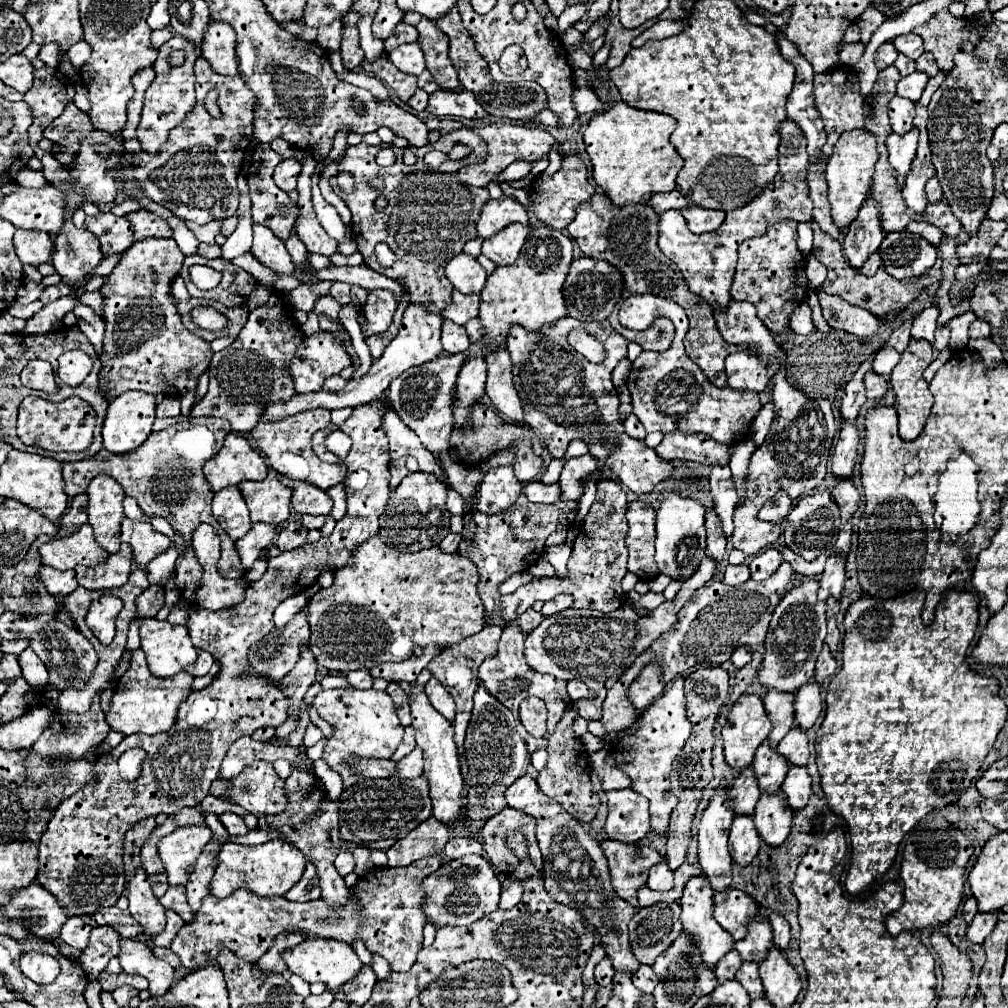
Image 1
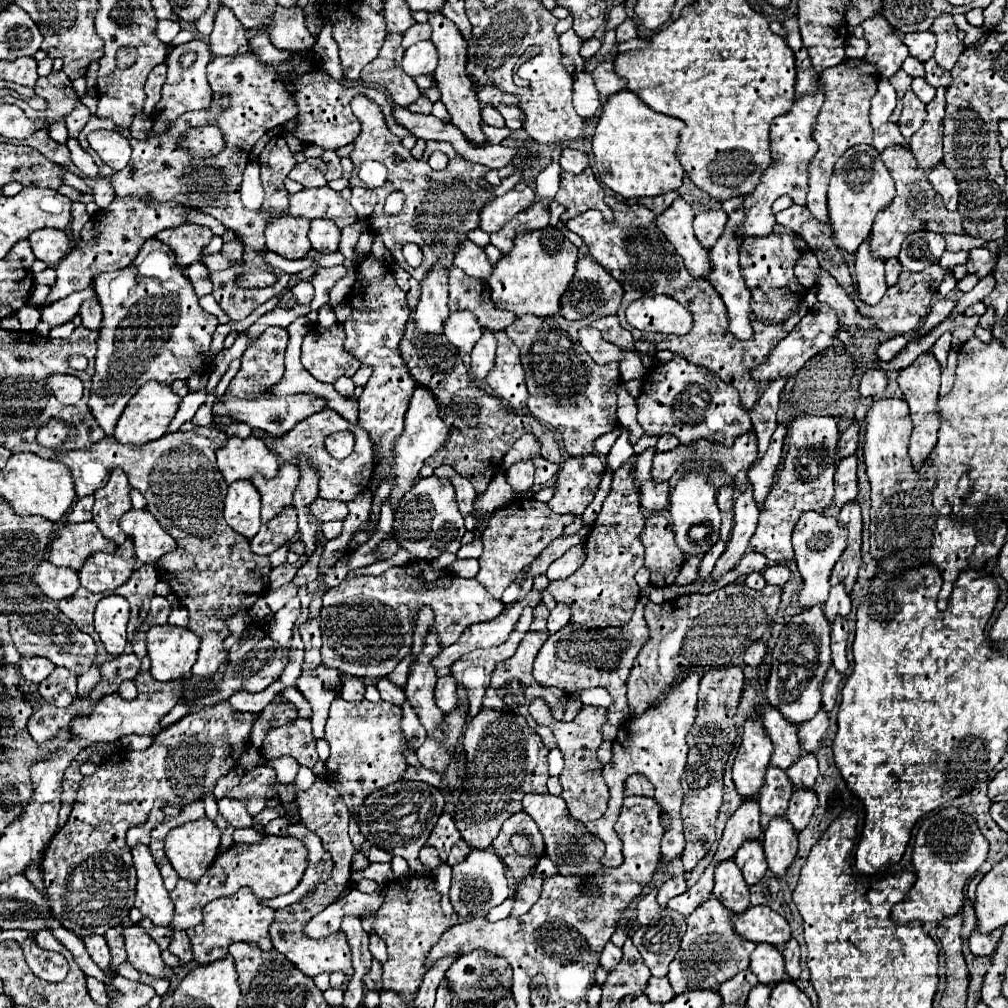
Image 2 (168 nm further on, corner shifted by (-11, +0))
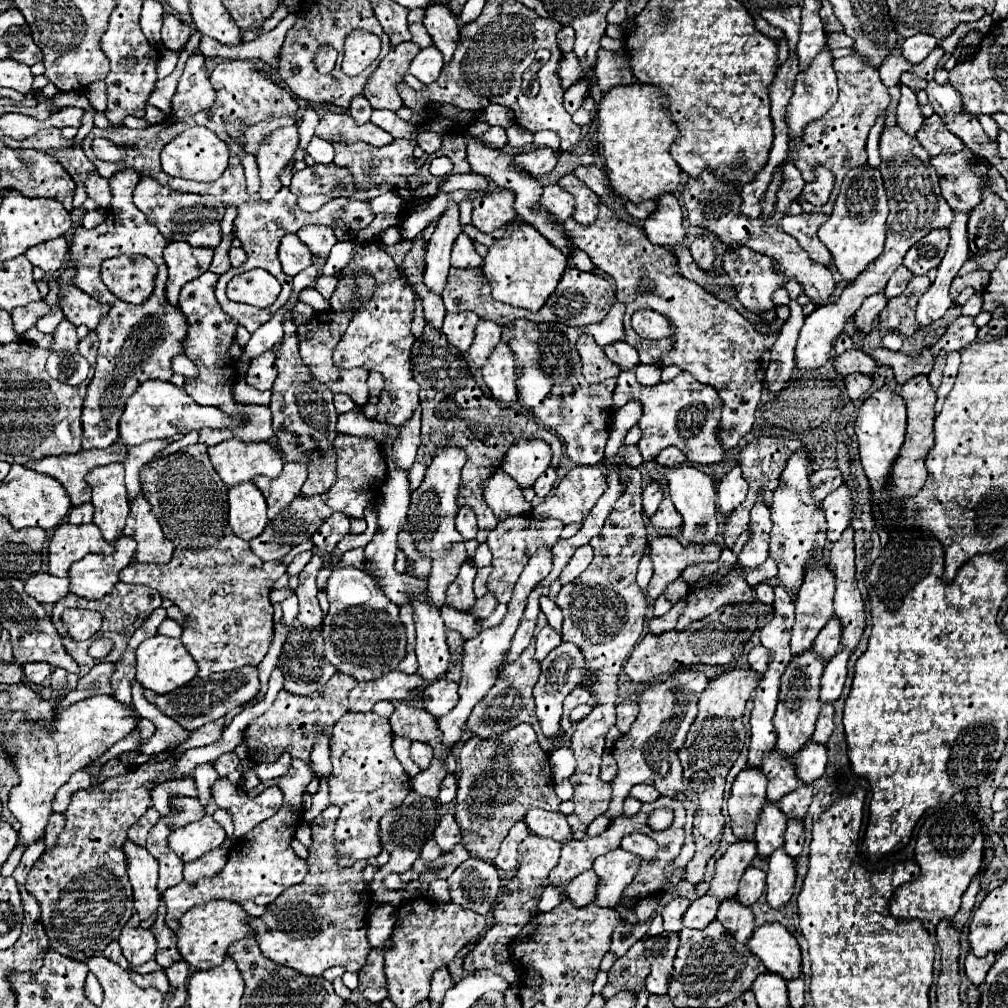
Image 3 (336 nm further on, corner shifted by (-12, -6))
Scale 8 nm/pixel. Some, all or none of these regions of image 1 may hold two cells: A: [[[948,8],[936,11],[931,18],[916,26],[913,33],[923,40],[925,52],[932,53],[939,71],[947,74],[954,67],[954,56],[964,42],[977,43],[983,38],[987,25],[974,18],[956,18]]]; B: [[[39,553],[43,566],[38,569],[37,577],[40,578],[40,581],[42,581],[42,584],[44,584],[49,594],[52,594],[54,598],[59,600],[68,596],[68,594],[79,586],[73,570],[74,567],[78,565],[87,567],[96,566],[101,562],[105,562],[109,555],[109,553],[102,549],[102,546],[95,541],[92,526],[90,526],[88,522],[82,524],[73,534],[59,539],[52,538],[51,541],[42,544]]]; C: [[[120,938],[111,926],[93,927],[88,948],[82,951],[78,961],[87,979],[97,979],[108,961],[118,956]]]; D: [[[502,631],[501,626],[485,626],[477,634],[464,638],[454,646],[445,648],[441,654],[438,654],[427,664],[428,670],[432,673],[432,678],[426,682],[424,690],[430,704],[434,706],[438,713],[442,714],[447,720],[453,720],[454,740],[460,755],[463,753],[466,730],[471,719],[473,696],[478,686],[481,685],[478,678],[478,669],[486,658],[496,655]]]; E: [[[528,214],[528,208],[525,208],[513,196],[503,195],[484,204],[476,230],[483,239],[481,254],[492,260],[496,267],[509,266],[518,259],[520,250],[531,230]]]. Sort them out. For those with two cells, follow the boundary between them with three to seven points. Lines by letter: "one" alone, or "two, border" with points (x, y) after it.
A: one
B: two, border (43, 565), (50, 565), (61, 570), (72, 569)
C: one
D: two, border (432, 677), (438, 680), (452, 698), (454, 703), (453, 719)
E: two, border (528, 224), (513, 221), (496, 233), (483, 239)

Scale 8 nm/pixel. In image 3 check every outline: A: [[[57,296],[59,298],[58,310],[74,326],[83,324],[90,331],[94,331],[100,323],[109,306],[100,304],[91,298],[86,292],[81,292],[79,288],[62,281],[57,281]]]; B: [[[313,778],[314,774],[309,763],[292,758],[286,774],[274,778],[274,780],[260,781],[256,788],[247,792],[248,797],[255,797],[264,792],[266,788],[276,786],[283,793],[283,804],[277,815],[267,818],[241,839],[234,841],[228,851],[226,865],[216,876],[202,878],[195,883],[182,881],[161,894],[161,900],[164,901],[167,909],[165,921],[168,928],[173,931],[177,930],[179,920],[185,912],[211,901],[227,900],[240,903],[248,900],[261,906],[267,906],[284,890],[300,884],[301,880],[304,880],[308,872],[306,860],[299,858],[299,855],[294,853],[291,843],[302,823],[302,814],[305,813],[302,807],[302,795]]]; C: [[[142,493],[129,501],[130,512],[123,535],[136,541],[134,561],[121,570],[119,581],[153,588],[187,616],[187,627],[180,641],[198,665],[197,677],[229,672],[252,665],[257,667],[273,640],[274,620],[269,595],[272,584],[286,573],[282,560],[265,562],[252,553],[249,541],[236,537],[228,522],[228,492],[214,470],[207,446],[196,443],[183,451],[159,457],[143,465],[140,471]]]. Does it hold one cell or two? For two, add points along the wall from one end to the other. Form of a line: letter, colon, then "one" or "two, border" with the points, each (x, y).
A: one
B: one
C: two, border (143, 492), (161, 530), (171, 542), (174, 550), (166, 563), (134, 561)

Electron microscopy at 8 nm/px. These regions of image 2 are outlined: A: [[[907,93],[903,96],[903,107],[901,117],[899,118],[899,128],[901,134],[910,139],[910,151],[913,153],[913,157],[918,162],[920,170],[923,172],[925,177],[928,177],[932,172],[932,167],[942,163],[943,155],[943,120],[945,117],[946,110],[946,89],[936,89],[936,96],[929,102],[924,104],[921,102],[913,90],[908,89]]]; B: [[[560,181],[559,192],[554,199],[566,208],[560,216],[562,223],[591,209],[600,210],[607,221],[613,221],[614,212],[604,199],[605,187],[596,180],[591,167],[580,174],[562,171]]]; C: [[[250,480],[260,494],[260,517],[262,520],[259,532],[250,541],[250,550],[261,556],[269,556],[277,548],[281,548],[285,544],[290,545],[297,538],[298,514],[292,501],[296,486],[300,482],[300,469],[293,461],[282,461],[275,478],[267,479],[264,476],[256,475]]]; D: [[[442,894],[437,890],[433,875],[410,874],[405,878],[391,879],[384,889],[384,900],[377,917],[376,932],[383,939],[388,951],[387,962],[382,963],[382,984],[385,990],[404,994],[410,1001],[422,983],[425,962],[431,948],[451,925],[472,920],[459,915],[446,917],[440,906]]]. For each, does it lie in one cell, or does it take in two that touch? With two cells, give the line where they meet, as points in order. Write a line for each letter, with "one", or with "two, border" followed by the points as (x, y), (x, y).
A: two, border (926, 105), (924, 119), (910, 138)
B: one
C: two, border (292, 506), (283, 508), (262, 524)
D: one

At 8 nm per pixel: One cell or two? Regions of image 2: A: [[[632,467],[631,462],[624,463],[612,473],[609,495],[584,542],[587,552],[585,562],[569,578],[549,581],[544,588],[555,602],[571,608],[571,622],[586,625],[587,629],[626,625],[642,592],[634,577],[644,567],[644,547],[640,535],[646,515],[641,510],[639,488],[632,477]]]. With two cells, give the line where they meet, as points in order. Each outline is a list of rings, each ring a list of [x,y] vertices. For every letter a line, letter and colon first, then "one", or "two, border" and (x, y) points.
A: one

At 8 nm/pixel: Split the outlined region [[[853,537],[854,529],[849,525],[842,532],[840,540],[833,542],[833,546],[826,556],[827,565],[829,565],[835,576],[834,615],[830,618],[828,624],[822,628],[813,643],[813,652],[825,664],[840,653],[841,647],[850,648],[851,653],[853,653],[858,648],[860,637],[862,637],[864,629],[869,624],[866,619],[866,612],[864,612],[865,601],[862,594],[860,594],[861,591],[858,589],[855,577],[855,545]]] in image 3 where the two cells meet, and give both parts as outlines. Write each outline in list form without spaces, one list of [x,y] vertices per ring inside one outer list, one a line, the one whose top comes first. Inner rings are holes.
[[[849,525],[842,532],[840,540],[833,542],[833,546],[826,556],[827,565],[829,565],[835,576],[833,609],[834,615],[840,620],[840,625],[842,625],[840,644],[841,647],[850,648],[851,653],[858,648],[860,637],[862,637],[864,629],[869,624],[866,619],[866,612],[864,612],[865,601],[862,598],[862,594],[860,594],[861,591],[858,589],[855,577],[855,545],[853,537],[854,529]]]
[[[833,615],[828,624],[822,628],[818,637],[813,643],[813,652],[823,663],[827,664],[831,658],[839,654],[841,651],[840,639],[842,637],[842,625],[840,620]]]

